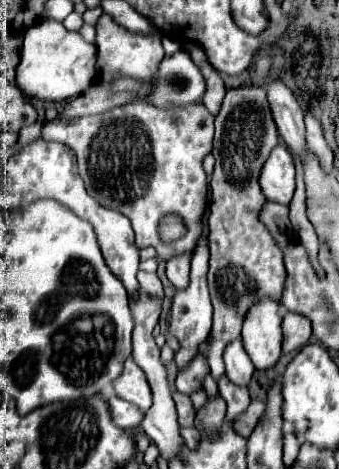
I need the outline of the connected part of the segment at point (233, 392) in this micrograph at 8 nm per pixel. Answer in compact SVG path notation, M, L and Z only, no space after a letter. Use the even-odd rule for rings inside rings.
M222 375L222 377L218 379L218 389L220 389L220 397L222 397L222 399L226 401L226 405L228 405L226 419L232 421L238 413L242 413L242 409L246 409L248 401L250 401L248 389L232 383L226 375Z

